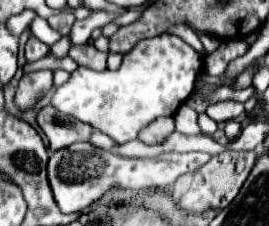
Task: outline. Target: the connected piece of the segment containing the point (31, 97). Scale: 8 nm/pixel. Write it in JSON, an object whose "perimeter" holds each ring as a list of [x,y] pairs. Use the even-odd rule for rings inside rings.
{"perimeter":[[[36,70],[24,74],[18,86],[16,102],[22,106],[32,106],[36,104],[52,86],[52,70]]]}

